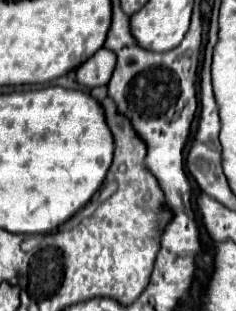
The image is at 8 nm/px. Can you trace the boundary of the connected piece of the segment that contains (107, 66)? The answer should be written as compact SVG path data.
M101 48L97 54L93 54L93 58L77 68L75 80L85 88L105 86L109 82L109 74L113 74L113 62L113 52Z

